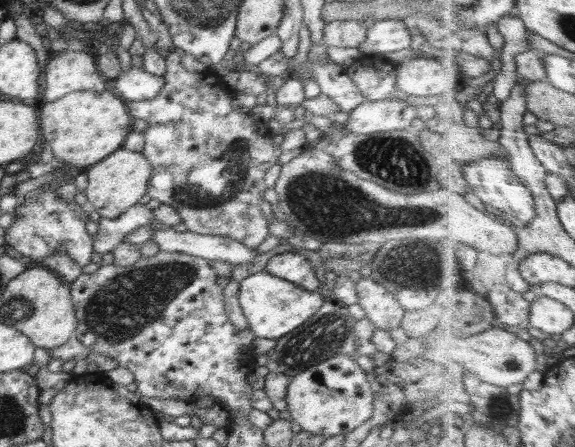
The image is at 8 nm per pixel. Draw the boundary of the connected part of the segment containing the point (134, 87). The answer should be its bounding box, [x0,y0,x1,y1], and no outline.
[113,65,165,101]

